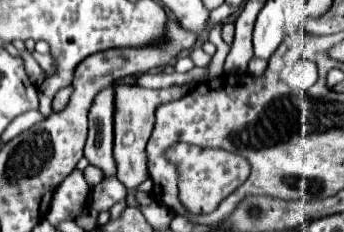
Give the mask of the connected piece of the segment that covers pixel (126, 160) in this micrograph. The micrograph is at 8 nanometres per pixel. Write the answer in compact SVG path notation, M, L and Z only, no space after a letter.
M191 83L183 87L169 89L145 89L141 85L117 85L115 87L115 145L113 157L117 163L117 179L127 187L127 191L135 191L149 175L147 175L147 141L151 137L155 125L155 107L167 101L175 101L191 91Z

